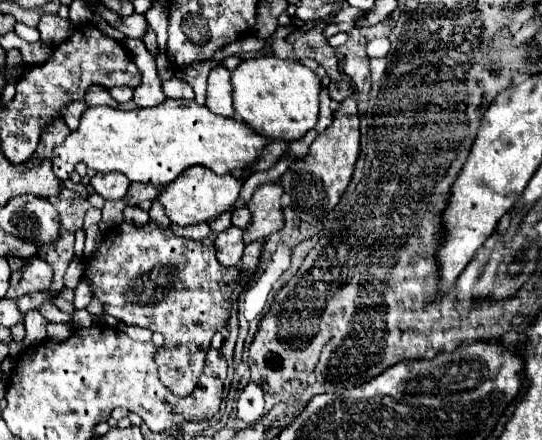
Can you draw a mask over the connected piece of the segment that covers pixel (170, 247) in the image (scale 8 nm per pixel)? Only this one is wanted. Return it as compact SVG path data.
M123 222L103 234L103 242L95 252L93 262L85 268L85 276L93 284L93 294L103 302L105 314L117 320L161 332L165 336L155 362L159 366L159 378L167 390L177 396L187 396L193 392L199 376L203 374L203 364L167 364L167 360L205 360L207 348L215 332L225 328L231 314L231 294L241 280L239 268L223 268L215 260L215 246L211 238L187 240L171 232L171 228L159 228L155 222L135 226Z

